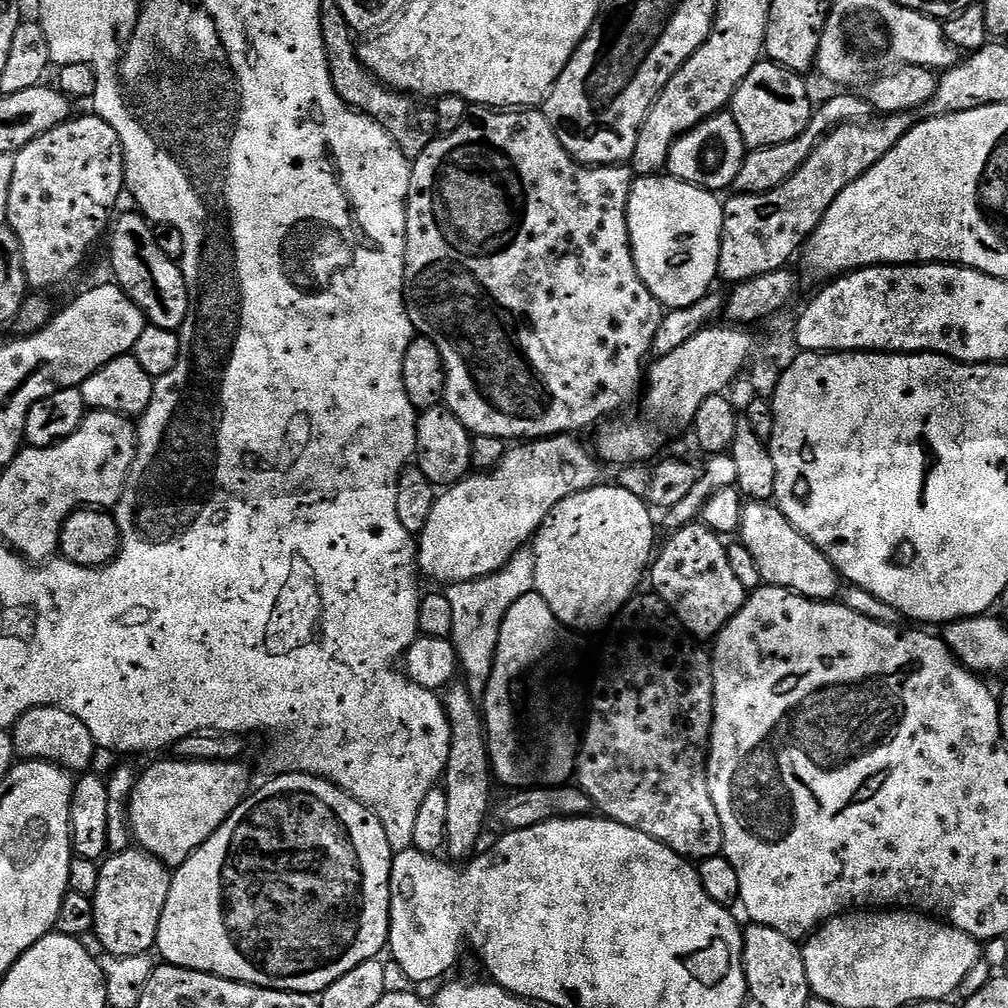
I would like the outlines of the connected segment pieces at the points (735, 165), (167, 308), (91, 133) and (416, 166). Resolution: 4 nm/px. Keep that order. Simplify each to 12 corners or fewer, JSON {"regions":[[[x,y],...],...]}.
{"regions":[[[725,110],[679,136],[666,168],[720,194],[744,139]],[[139,211],[106,236],[111,279],[151,327],[190,311],[184,271]],[[102,117],[15,153],[7,227],[29,289],[76,272],[124,186]],[[540,110],[412,164],[404,305],[472,436],[580,434],[665,309]]]}

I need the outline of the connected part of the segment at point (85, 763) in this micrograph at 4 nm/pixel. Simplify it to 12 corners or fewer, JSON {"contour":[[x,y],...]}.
{"contour":[[32,708],[10,729],[21,761],[89,771],[90,730],[61,708]]}

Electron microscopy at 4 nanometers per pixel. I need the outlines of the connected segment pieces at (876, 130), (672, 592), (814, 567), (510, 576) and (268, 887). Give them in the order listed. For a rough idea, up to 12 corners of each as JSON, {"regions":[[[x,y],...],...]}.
{"regions":[[[911,112],[832,129],[790,179],[725,199],[729,285],[799,253],[850,182],[914,123]],[[675,529],[651,591],[693,641],[715,641],[746,599],[725,541]],[[771,503],[738,536],[765,585],[832,602],[842,577]],[[534,554],[447,585],[451,641],[468,676],[487,678],[500,627],[535,589]],[[266,781],[171,873],[167,963],[319,994],[385,951],[394,853]]]}

